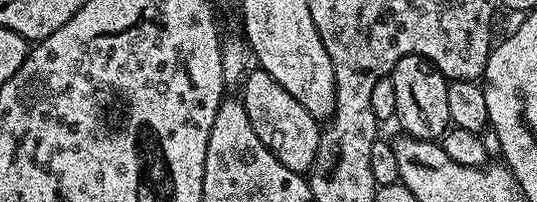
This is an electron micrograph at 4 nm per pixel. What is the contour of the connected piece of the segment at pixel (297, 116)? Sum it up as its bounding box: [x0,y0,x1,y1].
[239,66,322,173]

